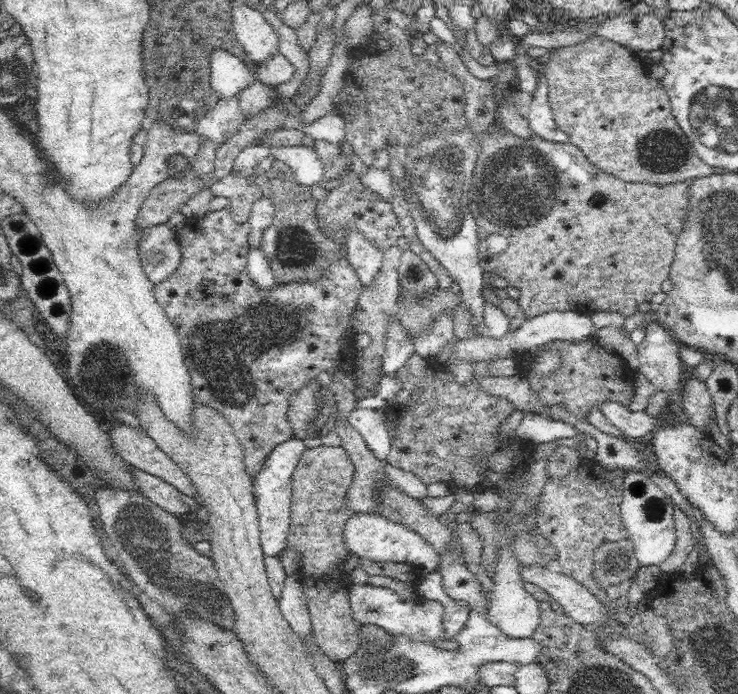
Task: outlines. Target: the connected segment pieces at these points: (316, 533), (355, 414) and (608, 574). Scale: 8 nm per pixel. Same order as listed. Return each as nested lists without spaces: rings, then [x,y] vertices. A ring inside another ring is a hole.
[[[321,445],[318,448],[306,448],[303,455],[300,456],[296,472],[292,476],[290,504],[290,519],[292,519],[292,522],[290,522],[290,530],[286,534],[288,535],[286,548],[293,548],[296,553],[302,555],[302,568],[300,568],[298,575],[303,578],[305,585],[306,605],[308,605],[311,625],[313,626],[314,641],[324,651],[324,655],[334,662],[346,660],[356,654],[362,640],[359,636],[362,624],[353,620],[349,605],[348,591],[352,582],[350,582],[349,576],[347,576],[346,581],[336,580],[335,576],[335,572],[339,571],[339,564],[348,552],[345,544],[343,544],[343,528],[346,521],[356,513],[345,505],[346,491],[352,484],[354,469],[355,466],[343,447]]]
[[[354,408],[347,420],[362,436],[368,449],[380,460],[385,460],[392,448],[390,434],[384,422],[385,409]]]
[[[632,539],[608,540],[595,550],[592,574],[596,585],[607,589],[627,580],[632,581],[640,567]]]

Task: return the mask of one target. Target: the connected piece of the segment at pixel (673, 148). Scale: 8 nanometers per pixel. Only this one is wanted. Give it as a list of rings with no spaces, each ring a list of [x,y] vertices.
[[[595,34],[590,39],[586,39],[576,45],[560,47],[550,52],[548,62],[543,64],[539,71],[547,81],[547,97],[549,104],[552,106],[551,110],[554,114],[556,126],[564,131],[568,135],[568,141],[578,146],[587,159],[590,160],[590,163],[596,165],[598,168],[628,182],[654,183],[659,185],[664,183],[683,183],[688,178],[696,179],[702,176],[710,176],[710,174],[714,174],[715,170],[718,170],[718,168],[714,168],[702,161],[702,158],[700,158],[700,155],[692,146],[692,141],[680,128],[678,121],[674,119],[668,93],[662,88],[661,81],[650,76],[648,66],[642,60],[638,60],[633,51],[628,47]]]

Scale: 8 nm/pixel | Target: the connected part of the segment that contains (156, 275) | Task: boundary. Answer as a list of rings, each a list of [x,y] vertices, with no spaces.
[[[158,224],[145,228],[145,233],[137,240],[143,269],[155,285],[168,278],[179,267],[182,253],[176,235],[168,225]]]

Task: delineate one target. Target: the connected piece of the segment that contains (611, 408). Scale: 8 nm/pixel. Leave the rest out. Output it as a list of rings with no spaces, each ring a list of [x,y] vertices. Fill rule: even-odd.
[[[602,401],[596,409],[604,414],[610,424],[622,431],[624,437],[632,441],[654,432],[658,425],[657,419],[645,410],[634,412],[618,401]]]

